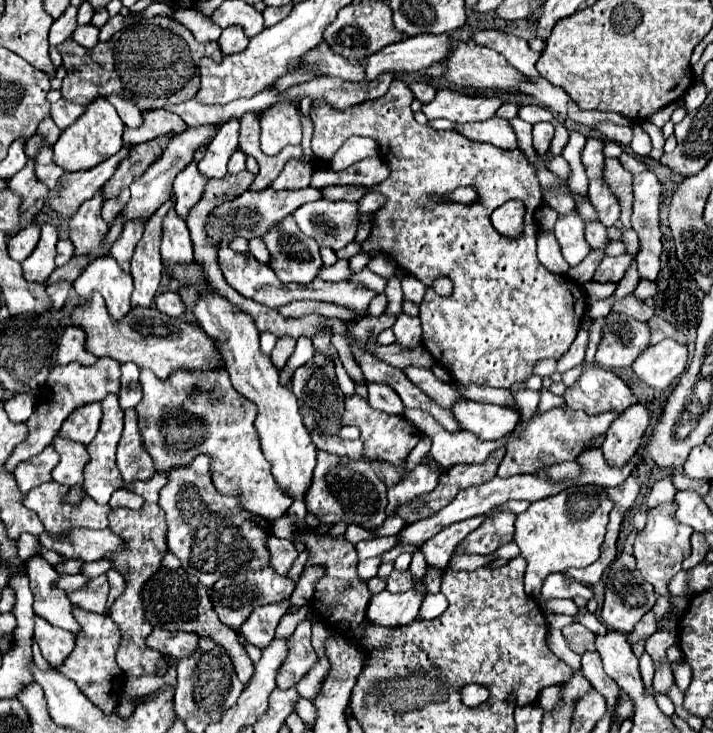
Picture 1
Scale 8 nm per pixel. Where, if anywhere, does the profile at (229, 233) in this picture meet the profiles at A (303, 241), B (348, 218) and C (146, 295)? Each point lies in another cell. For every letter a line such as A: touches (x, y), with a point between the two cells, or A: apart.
A: touches (276, 224)
B: touches (305, 203)
C: apart

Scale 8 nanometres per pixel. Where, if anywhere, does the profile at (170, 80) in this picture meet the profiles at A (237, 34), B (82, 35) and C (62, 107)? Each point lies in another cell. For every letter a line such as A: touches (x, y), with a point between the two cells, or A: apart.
A: touches (220, 48)
B: touches (81, 45)
C: touches (73, 102)

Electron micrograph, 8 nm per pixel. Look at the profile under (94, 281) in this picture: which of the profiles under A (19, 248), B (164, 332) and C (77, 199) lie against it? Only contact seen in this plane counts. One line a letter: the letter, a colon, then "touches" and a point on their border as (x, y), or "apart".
A: apart
B: touches (106, 306)
C: apart

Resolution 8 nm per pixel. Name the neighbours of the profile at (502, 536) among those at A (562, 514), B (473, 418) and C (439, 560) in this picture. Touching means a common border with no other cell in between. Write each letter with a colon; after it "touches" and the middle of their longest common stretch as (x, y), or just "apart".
A: touches (513, 527)
B: apart
C: touches (468, 534)

